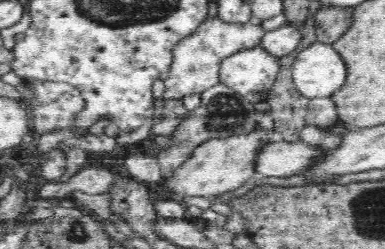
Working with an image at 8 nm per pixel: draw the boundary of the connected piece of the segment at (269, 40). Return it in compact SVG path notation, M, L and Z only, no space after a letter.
M287 22L277 29L265 32L260 46L266 52L280 58L288 55L288 53L292 53L300 45L302 37L304 37L302 28Z

